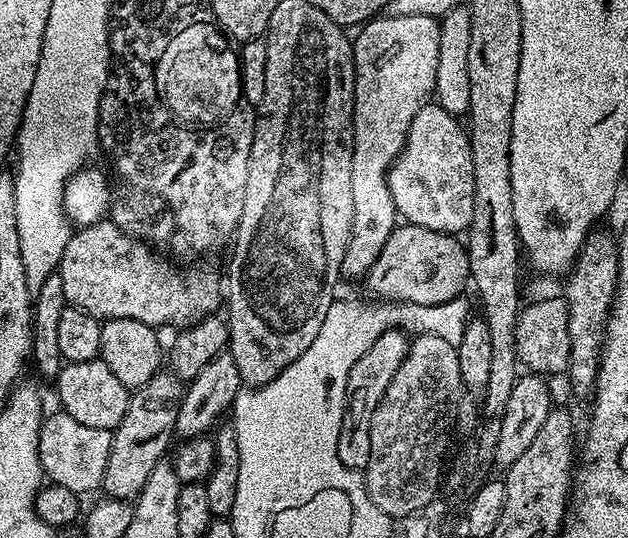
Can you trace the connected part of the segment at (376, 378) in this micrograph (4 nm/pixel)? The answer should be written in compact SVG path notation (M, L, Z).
M394 329L384 331L351 365L351 373L347 377L347 393L345 394L345 412L343 413L343 425L339 429L339 461L347 465L347 469L355 469L364 472L371 461L371 417L387 391L387 385L391 383L391 377L395 377L395 369L403 363L403 357L409 352L410 336L404 330Z

